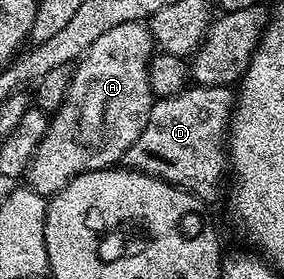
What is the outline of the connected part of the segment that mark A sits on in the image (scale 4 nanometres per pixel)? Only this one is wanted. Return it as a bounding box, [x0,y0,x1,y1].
[25,21,156,199]

